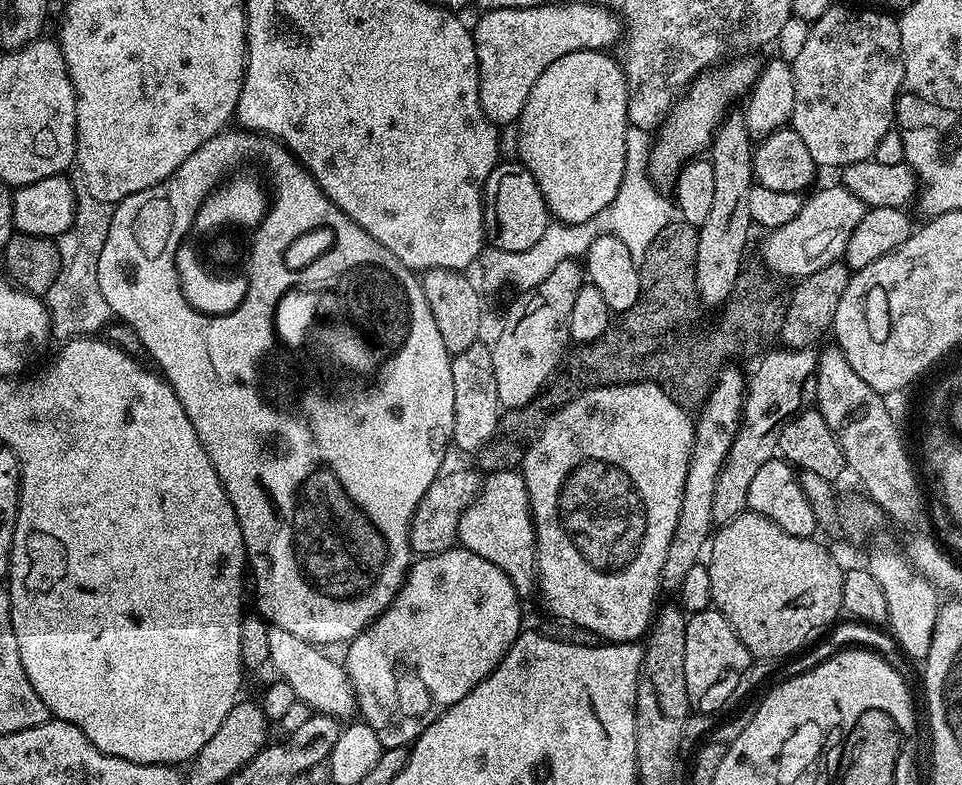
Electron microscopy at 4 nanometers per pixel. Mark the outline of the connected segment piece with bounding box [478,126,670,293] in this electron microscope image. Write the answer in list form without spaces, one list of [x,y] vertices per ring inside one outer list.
[[[628,127],[626,130],[626,170],[622,174],[622,182],[618,186],[618,194],[606,210],[596,215],[595,220],[587,220],[581,224],[549,223],[546,234],[530,246],[530,250],[507,252],[501,248],[485,247],[478,261],[478,268],[484,271],[484,280],[492,288],[500,288],[504,283],[516,288],[517,293],[529,292],[538,282],[542,282],[564,260],[582,258],[590,250],[590,242],[600,234],[617,236],[626,242],[626,250],[639,261],[646,254],[650,242],[670,223],[670,200],[663,196],[661,189],[653,182],[648,172],[648,163],[652,157],[654,143],[653,133],[646,130]]]

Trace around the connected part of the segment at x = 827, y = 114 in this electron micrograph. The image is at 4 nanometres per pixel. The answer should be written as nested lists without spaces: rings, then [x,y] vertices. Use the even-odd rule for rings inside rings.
[[[834,6],[822,14],[808,29],[806,44],[799,51],[798,58],[791,63],[794,74],[794,110],[790,127],[796,131],[798,138],[802,138],[806,150],[810,150],[810,158],[821,168],[836,168],[842,170],[854,162],[873,159],[875,147],[882,141],[884,135],[893,131],[896,118],[896,95],[900,93],[900,87],[904,81],[904,60],[900,56],[902,38],[900,37],[900,21],[895,15],[884,10],[869,10],[870,12],[859,12],[856,8],[840,8]]]

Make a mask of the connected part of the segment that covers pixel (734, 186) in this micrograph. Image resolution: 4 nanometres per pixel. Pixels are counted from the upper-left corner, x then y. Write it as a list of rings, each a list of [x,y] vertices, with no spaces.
[[[732,110],[725,115],[712,133],[712,143],[706,158],[714,166],[714,199],[706,222],[698,226],[698,258],[696,259],[696,291],[700,293],[701,305],[722,306],[732,295],[732,287],[740,277],[744,260],[744,247],[748,244],[748,231],[754,225],[746,198],[754,183],[752,153],[754,138],[749,135],[744,113]]]

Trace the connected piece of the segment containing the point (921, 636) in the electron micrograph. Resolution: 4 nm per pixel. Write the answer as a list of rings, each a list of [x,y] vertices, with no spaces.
[[[876,544],[869,550],[866,567],[870,574],[874,574],[874,582],[882,586],[882,596],[888,603],[887,631],[896,641],[901,653],[904,651],[910,659],[922,662],[928,656],[936,629],[937,588],[914,567],[905,553],[903,556],[898,549],[891,548],[888,544]]]

